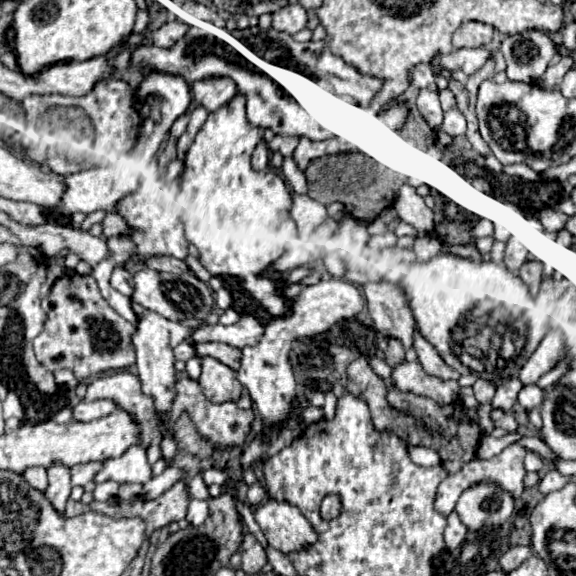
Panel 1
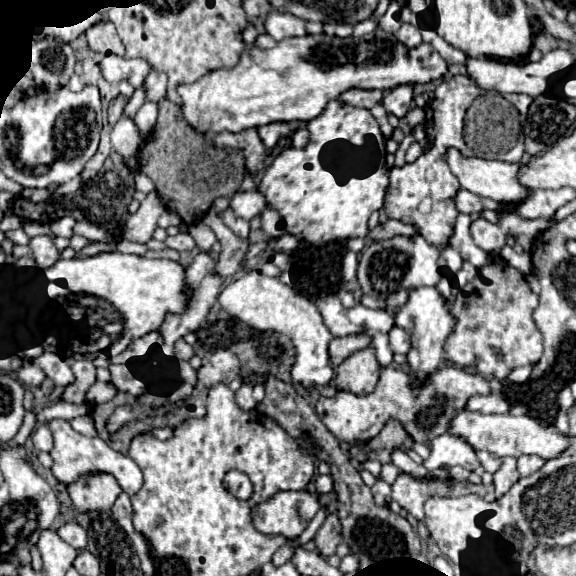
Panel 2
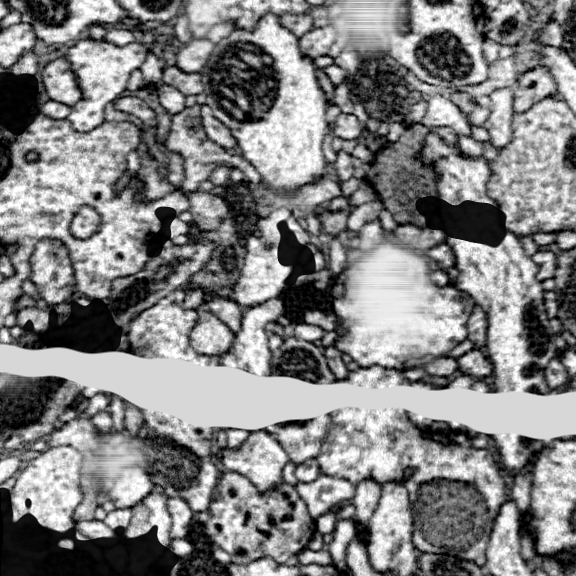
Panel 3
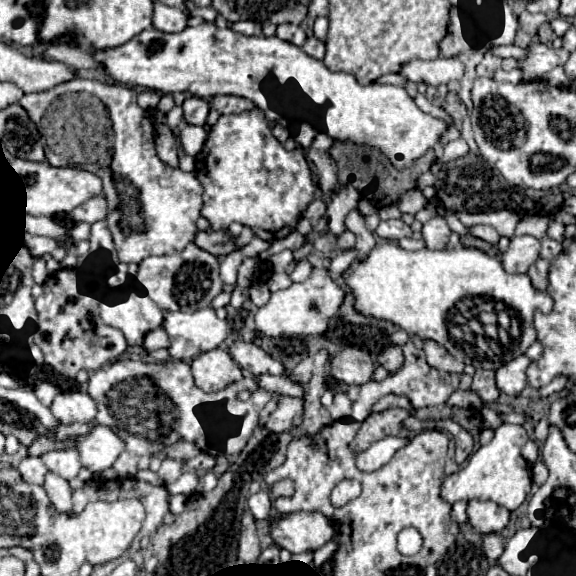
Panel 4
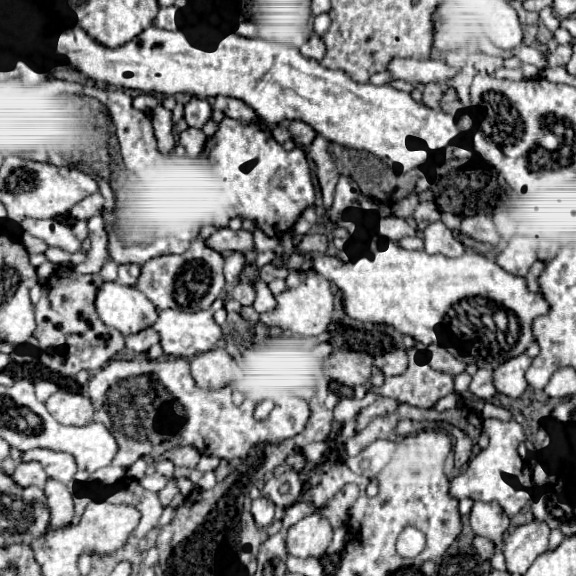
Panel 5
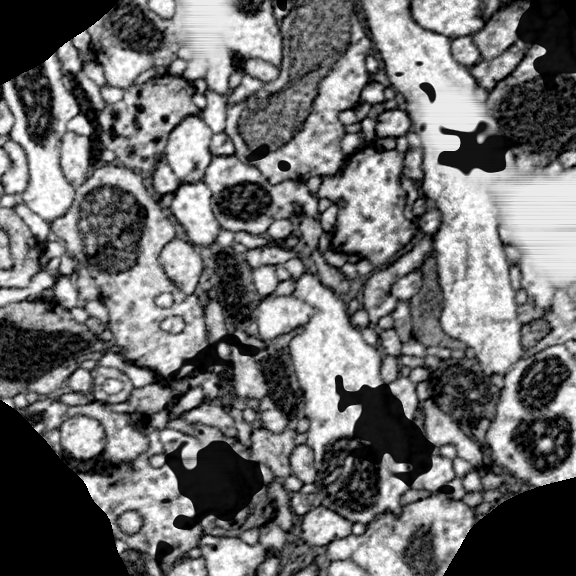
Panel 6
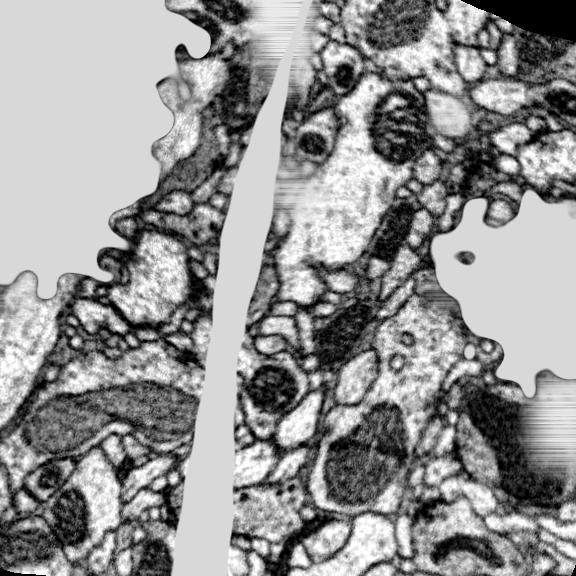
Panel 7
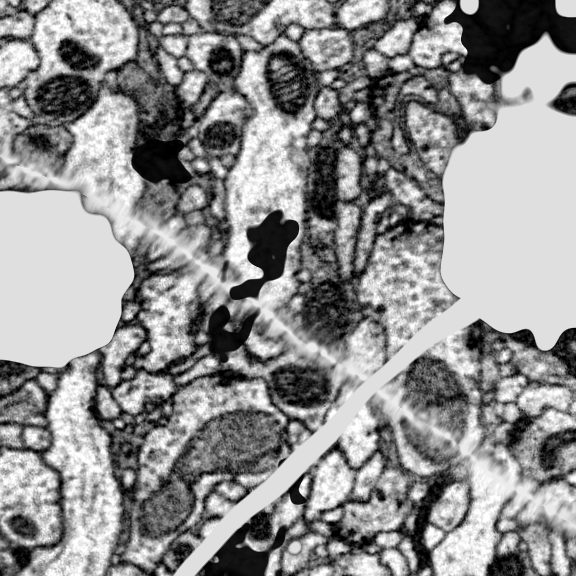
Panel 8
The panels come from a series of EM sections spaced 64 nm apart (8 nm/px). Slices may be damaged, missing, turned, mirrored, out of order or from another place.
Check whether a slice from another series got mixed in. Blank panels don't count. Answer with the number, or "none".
none

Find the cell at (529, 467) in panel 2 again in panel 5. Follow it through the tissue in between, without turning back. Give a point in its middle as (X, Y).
(28, 474)

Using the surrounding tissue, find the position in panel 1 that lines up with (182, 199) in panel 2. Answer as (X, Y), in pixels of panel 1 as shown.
(374, 197)

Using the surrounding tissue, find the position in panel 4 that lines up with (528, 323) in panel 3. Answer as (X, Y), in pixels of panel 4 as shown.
(229, 51)

